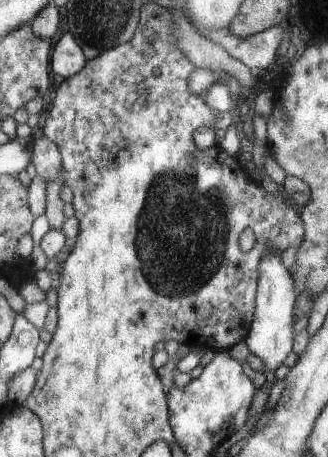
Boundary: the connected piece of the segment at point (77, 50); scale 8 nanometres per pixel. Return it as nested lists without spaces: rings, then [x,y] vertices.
[[[66,32],[56,41],[53,47],[53,57],[50,58],[50,69],[60,77],[70,77],[80,71],[87,60],[75,37]]]

